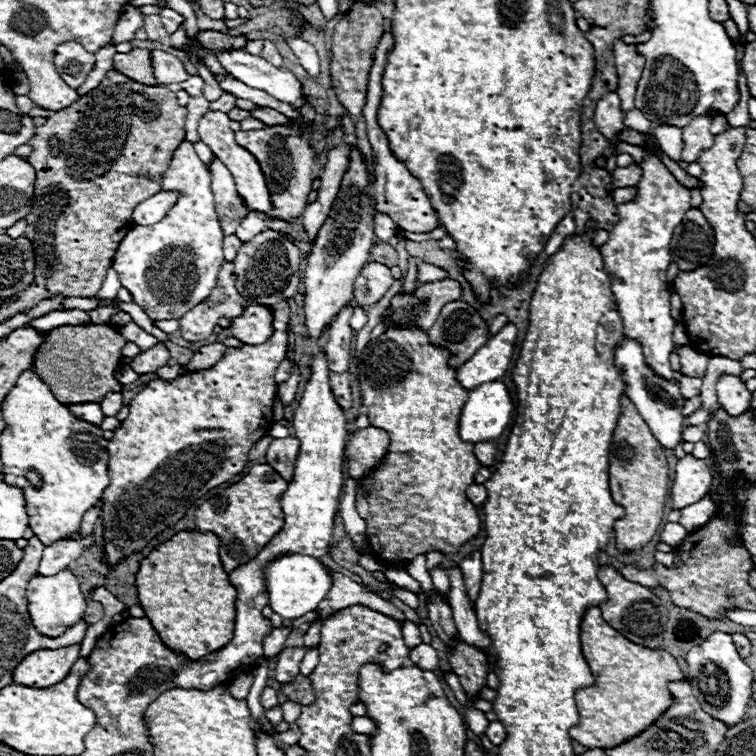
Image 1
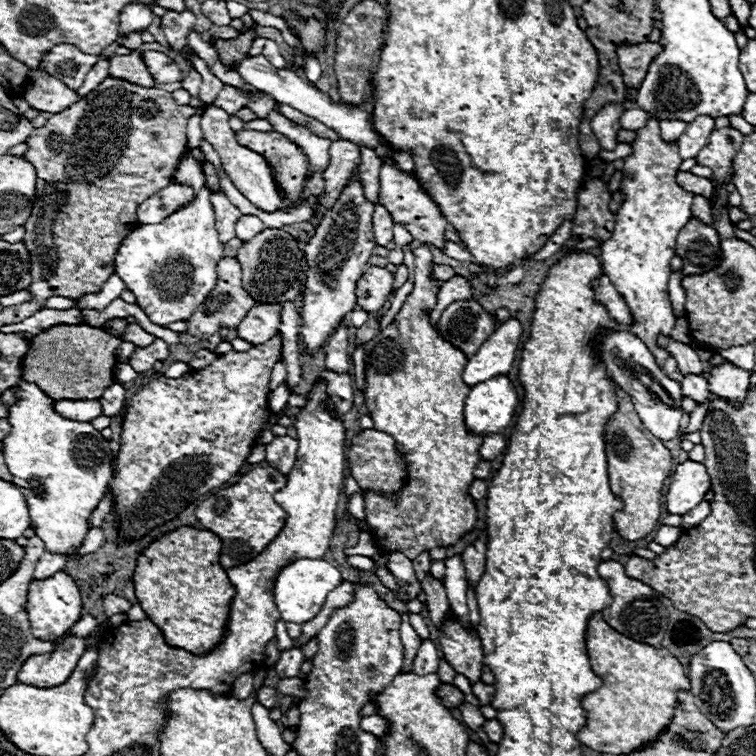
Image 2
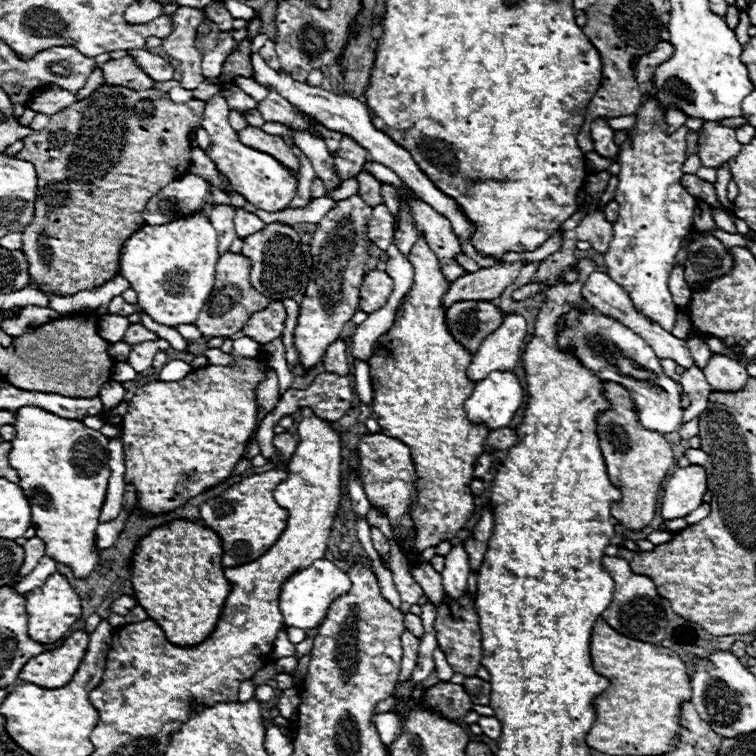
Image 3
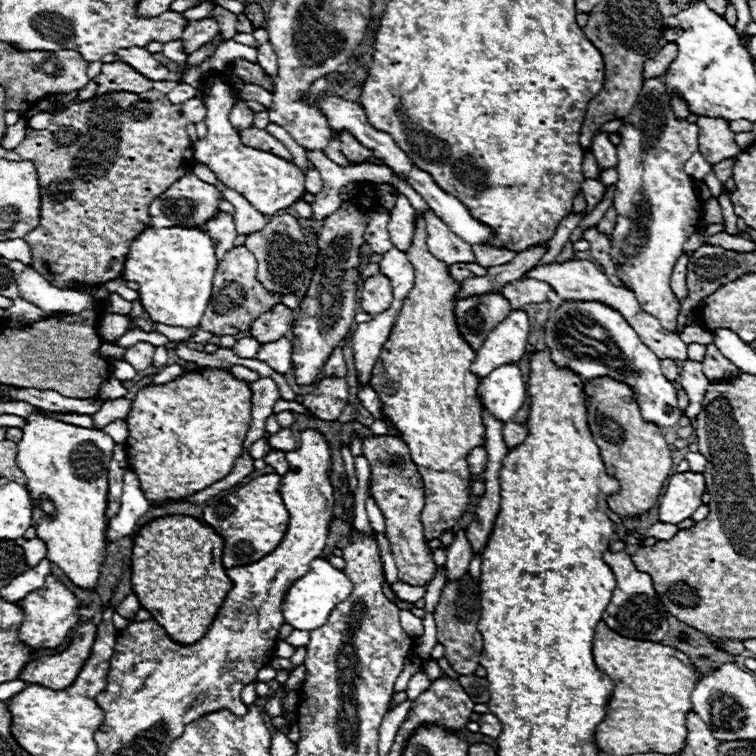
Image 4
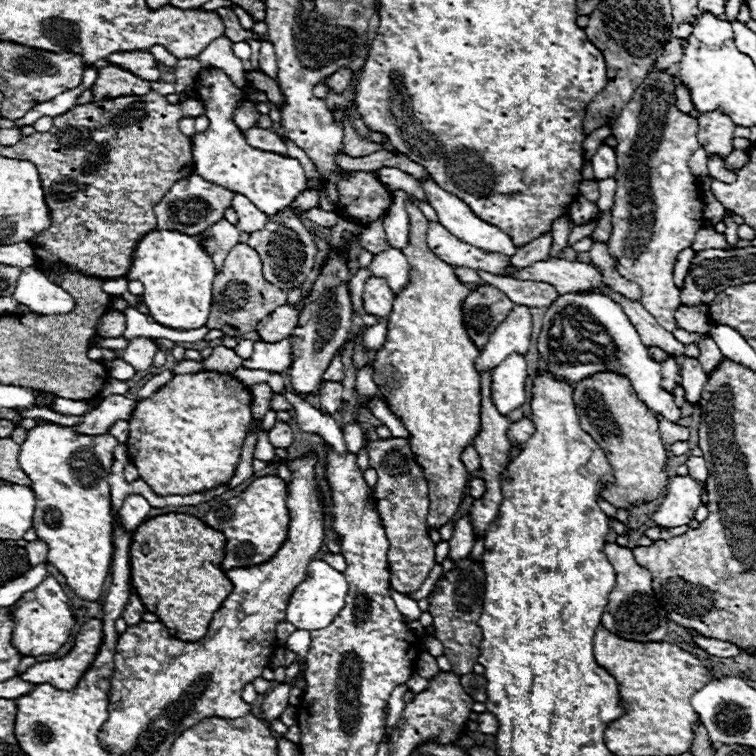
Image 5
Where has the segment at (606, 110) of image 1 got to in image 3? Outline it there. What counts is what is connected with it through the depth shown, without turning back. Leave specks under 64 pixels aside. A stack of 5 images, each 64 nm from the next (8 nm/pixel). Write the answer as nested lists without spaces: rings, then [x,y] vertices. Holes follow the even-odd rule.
[[[596,120],[592,124],[592,140],[594,140],[594,150],[604,156],[612,158],[618,152],[618,146],[614,144],[614,130],[608,126],[608,120]]]

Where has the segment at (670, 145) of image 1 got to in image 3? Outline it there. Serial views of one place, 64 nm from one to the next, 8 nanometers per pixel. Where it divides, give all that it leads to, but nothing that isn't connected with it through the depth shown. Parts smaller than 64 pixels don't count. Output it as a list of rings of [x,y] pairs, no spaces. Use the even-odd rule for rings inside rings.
[[[670,108],[668,110],[668,124],[672,126],[672,130],[676,130],[676,126],[684,126],[686,124],[686,114],[682,110],[676,110],[676,108]]]

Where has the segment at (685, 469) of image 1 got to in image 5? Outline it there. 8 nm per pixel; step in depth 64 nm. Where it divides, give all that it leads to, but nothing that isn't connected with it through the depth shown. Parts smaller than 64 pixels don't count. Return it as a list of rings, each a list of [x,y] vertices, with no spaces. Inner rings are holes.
[[[676,476],[670,486],[664,502],[652,516],[652,526],[658,528],[678,528],[694,520],[694,514],[702,496],[702,484],[694,482],[690,476]]]

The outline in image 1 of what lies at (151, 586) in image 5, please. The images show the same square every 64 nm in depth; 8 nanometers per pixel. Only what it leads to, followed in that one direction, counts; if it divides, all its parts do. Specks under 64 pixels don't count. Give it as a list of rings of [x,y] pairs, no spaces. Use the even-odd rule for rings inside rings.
[[[182,530],[170,540],[158,544],[142,562],[136,574],[136,592],[138,602],[144,608],[146,616],[152,620],[154,630],[160,634],[162,642],[190,660],[198,660],[220,650],[230,642],[234,630],[234,598],[236,590],[232,588],[228,574],[222,568],[220,556],[220,538],[216,534],[204,534],[194,530]]]

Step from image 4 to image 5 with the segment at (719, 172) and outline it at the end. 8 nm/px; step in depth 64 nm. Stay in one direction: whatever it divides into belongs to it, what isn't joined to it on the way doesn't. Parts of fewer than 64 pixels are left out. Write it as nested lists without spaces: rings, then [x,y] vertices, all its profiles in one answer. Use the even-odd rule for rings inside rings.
[[[734,150],[728,158],[726,164],[730,166],[730,170],[740,169],[748,162],[748,150]]]

